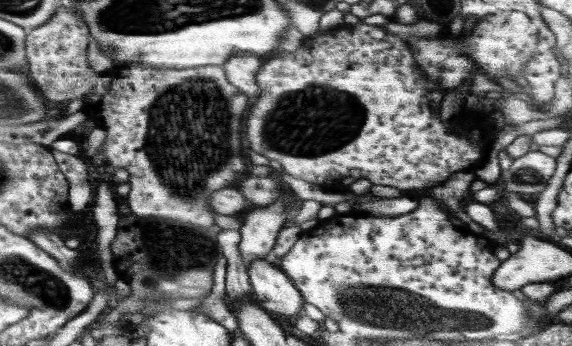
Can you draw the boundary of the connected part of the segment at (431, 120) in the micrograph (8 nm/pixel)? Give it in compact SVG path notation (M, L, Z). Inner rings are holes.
M359 22L341 25L335 28L335 33L325 30L317 37L305 37L295 53L281 50L264 58L255 81L261 93L243 121L247 125L249 147L267 159L279 161L280 171L315 185L329 180L342 188L365 178L375 185L415 191L439 185L451 173L463 171L463 167L481 157L483 143L467 141L465 133L451 133L451 129L431 113L429 99L425 97L427 79L419 73L405 39L379 26Z

